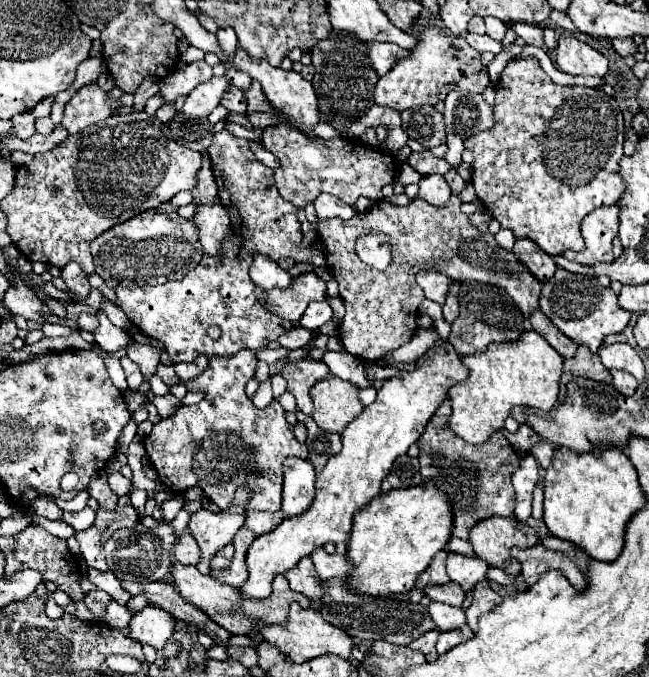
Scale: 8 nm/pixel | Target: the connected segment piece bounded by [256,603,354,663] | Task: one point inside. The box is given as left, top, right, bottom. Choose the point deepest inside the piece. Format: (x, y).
(305, 635)

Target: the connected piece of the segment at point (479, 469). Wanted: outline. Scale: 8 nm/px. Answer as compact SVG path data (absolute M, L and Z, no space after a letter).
M450 399L438 407L438 411L428 421L420 441L416 443L420 449L420 473L424 483L432 481L436 489L444 491L454 513L454 529L452 535L460 539L468 539L470 529L488 517L512 517L514 511L514 489L510 483L512 473L520 465L520 457L502 431L496 431L492 439L482 445L470 445L458 435L454 435L448 427L448 417L452 413Z

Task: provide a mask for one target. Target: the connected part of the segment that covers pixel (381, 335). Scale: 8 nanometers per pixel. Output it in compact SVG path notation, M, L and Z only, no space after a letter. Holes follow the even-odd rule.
M452 195L442 207L434 207L420 197L412 199L406 207L380 201L370 211L356 213L348 221L318 221L318 235L324 243L326 261L340 285L340 297L346 305L346 315L340 323L340 341L350 355L362 361L382 359L388 351L402 347L416 333L418 307L425 299L424 292L416 285L416 273L420 269L436 269L453 281L498 285L516 301L526 317L538 309L542 285L516 261L512 251L496 245L492 233L480 233L468 223L468 217L460 211L460 199L456 195ZM366 233L386 233L390 237L390 269L370 269L358 259L356 239Z

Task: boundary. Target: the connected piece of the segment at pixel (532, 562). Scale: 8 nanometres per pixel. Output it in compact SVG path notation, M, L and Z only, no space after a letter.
M542 543L528 547L528 549L514 547L512 557L516 561L520 561L520 565L522 565L522 577L524 577L526 587L532 587L542 573L552 571L552 569L562 571L562 575L566 575L566 579L578 589L584 587L584 583L586 583L584 575L578 571L578 567L566 555L546 549Z

